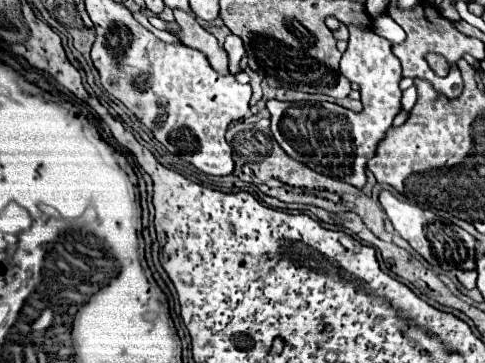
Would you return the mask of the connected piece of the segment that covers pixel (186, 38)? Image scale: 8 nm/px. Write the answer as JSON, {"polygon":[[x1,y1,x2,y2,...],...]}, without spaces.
{"polygon":[[174,9,174,18,180,31,174,33,184,45,194,47,198,51,202,51,208,59,210,59,210,33,198,25,194,13,186,13,180,9]]}

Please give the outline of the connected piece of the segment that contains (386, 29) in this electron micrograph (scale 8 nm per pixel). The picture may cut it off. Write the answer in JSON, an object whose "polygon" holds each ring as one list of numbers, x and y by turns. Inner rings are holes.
{"polygon":[[380,15,378,19,372,19,372,31,384,39,388,39,390,43,403,43,406,39,406,34,403,29,400,29,394,21,390,21,390,17]]}

